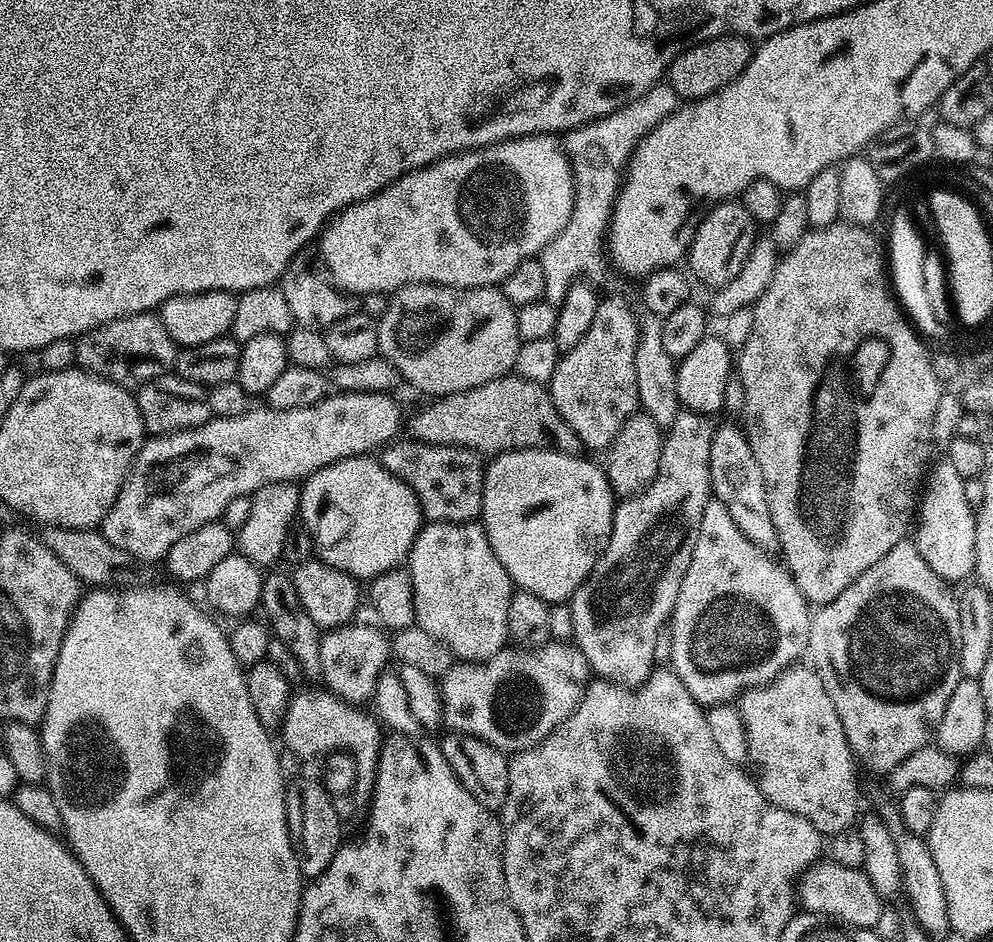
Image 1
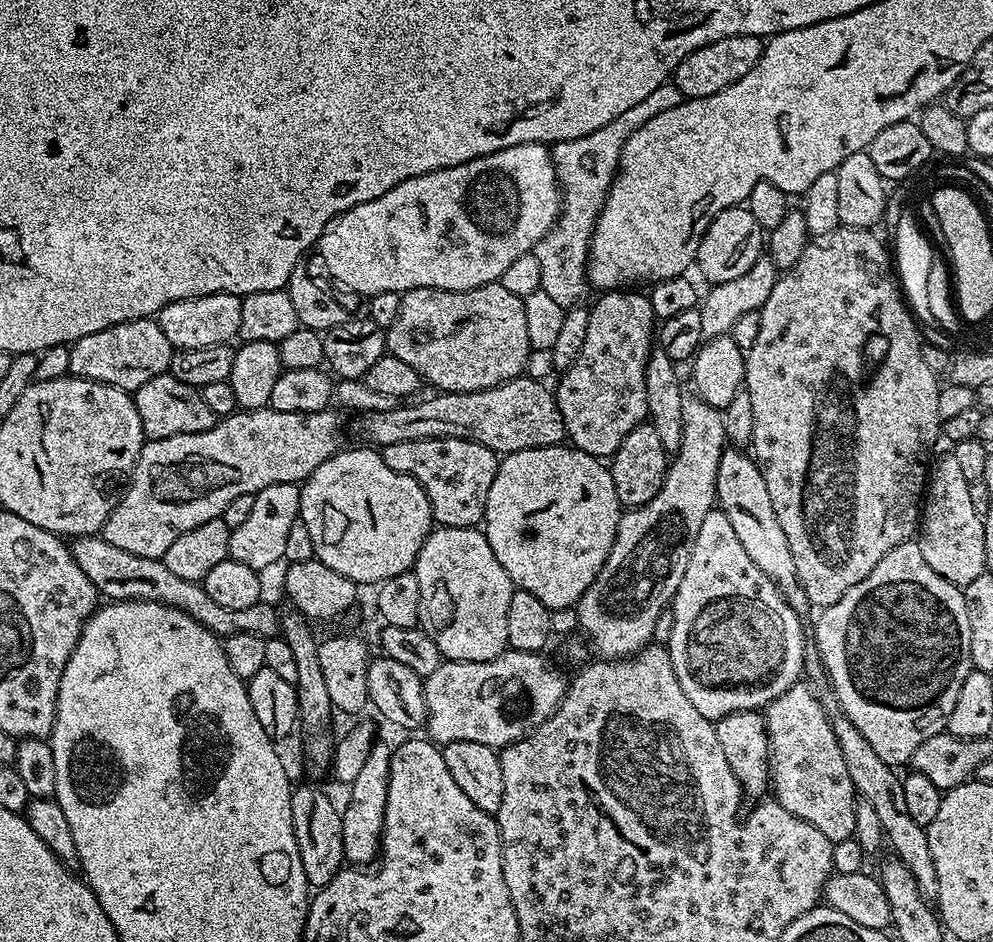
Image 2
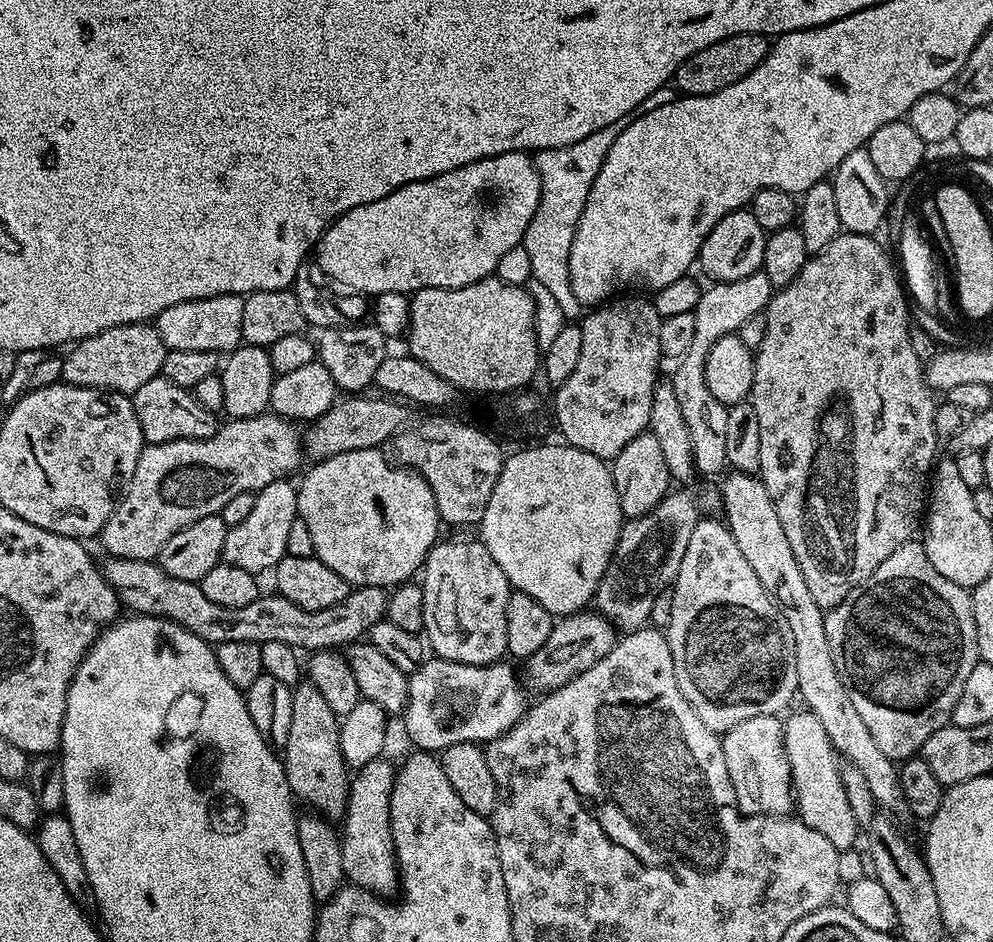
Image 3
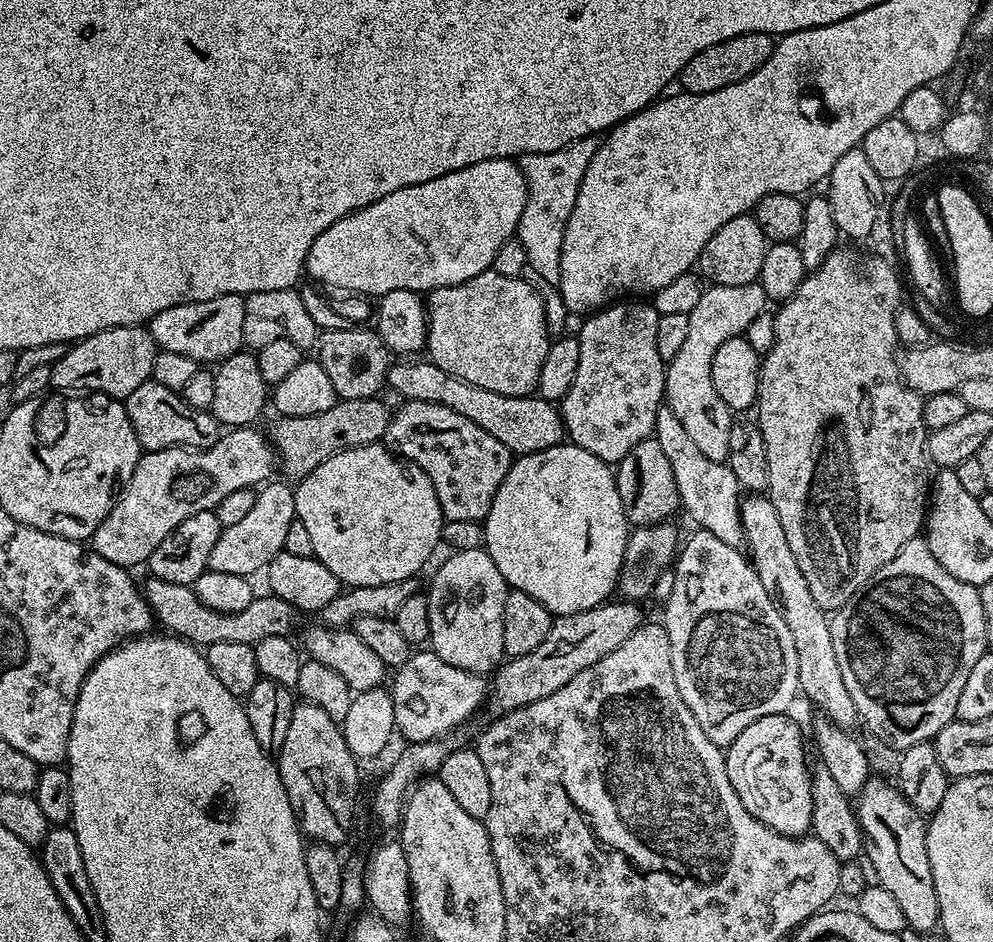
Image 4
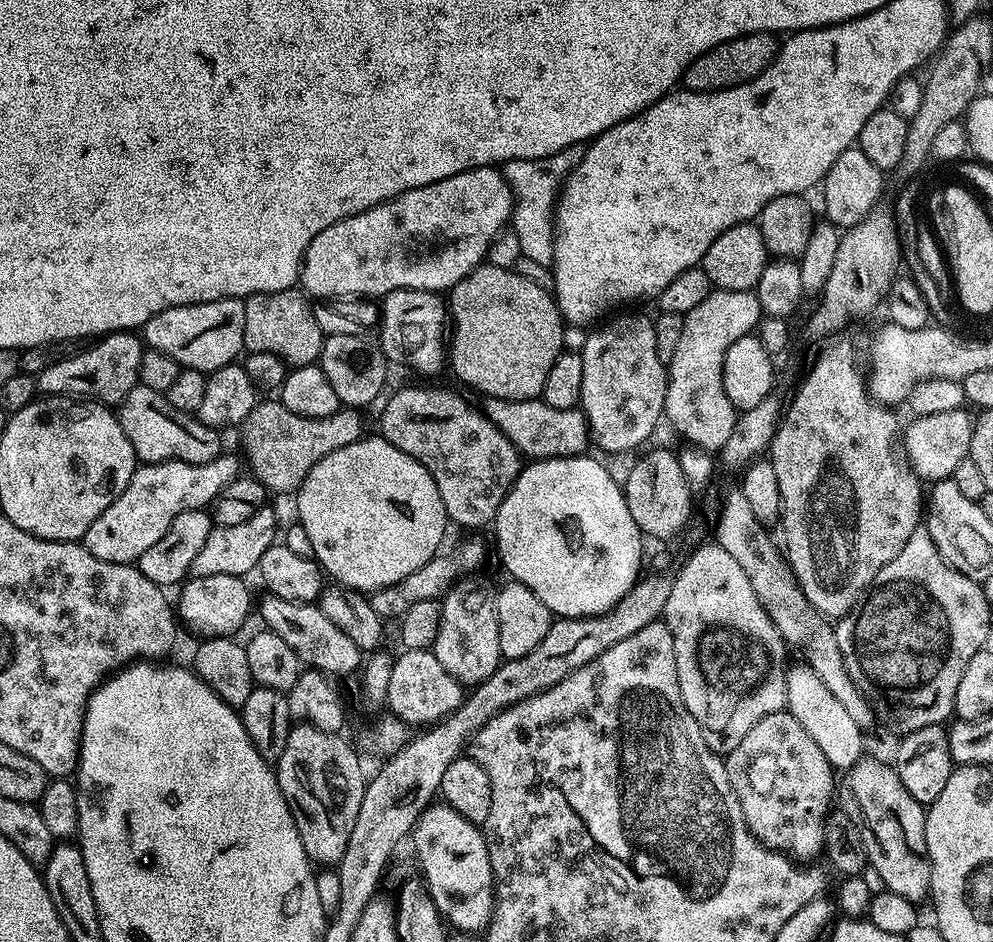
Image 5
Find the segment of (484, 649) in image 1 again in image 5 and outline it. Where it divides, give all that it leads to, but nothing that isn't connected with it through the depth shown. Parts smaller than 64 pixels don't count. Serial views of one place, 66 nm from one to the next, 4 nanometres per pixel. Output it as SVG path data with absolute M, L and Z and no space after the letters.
M476 574L457 579L444 593L440 605L438 638L434 645L438 662L442 662L442 670L446 670L446 674L450 674L464 686L481 684L502 663L498 646L497 585L472 575Z

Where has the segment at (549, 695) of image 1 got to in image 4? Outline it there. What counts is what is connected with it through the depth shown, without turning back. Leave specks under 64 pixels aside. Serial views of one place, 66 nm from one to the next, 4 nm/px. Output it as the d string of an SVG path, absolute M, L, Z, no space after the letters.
M416 650L412 656L398 669L395 669L396 676L390 680L390 691L394 702L394 722L396 732L405 736L408 744L418 742L430 742L452 734L455 728L460 728L476 711L486 704L486 697L490 691L483 675L458 670L458 666L450 666L450 662L442 662L438 654L431 650Z

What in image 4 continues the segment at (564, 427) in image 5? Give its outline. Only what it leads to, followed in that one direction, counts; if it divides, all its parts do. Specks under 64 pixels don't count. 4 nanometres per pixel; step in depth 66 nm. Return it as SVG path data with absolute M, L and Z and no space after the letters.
M429 360L393 363L388 369L386 382L390 388L400 392L404 400L434 402L457 411L497 438L516 456L549 449L563 443L566 436L563 415L551 401L539 396L499 395L454 378Z

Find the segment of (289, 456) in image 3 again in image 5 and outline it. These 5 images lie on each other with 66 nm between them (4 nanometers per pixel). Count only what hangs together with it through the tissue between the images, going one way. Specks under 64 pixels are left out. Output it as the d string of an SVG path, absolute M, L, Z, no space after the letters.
M227 454L215 456L205 464L187 464L181 460L167 460L161 464L140 464L130 478L126 490L122 490L119 498L92 523L90 530L86 530L82 543L90 550L90 554L94 554L94 558L102 558L102 562L135 565L140 556L146 554L146 550L150 550L150 546L154 546L154 542L158 542L158 538L162 538L166 530L170 530L170 522L174 522L178 514L186 510L207 509L218 493L237 480L241 472L239 458Z

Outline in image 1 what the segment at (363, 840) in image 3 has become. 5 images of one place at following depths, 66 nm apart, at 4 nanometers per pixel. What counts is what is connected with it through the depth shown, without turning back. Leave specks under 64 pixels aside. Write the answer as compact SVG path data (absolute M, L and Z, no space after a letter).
M308 686L305 692L297 691L293 695L282 725L284 744L296 756L300 756L304 752L304 736L312 736L312 744L316 747L317 757L323 758L334 752L347 752L354 758L356 763L354 797L356 796L356 800L361 806L367 805L372 799L382 743L381 721L375 715L367 716L364 711L363 707L339 700L333 692L327 691L323 687Z

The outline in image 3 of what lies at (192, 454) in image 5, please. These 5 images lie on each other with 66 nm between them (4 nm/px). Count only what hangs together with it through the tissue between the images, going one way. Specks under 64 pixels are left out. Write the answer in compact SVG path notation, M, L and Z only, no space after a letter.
M163 374L146 382L146 386L138 386L138 390L131 393L130 399L134 406L134 414L138 418L138 426L148 444L175 440L205 440L216 433L217 413L198 406L189 389L174 386L174 382L170 382Z

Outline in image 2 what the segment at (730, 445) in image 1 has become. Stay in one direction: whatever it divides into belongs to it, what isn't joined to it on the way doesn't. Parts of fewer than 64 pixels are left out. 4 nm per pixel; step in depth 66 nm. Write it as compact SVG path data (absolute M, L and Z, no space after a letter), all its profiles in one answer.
M729 447L718 462L716 504L719 511L730 518L730 526L734 526L738 542L742 542L746 554L754 558L754 566L758 566L758 570L762 570L762 574L774 582L776 591L783 596L789 608L801 614L807 613L810 605L800 585L798 570L794 570L790 542L786 542L786 534L782 534L782 526L778 526L778 514L774 514L774 505L766 490L766 478L762 478L762 470L756 465L755 459L739 447Z

